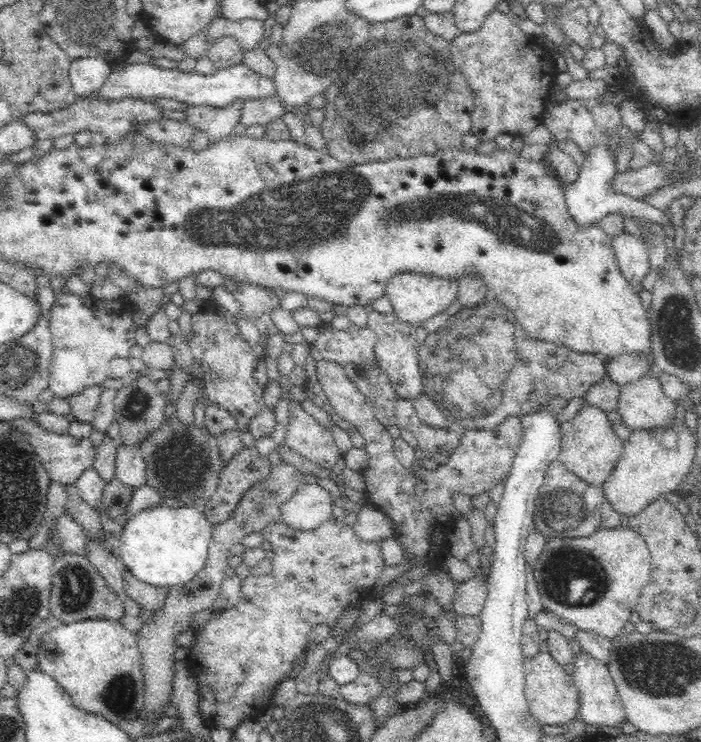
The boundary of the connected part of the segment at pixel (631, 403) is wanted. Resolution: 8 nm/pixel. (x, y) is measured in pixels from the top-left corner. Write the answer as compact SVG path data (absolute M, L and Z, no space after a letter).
M642 377L620 386L619 406L622 423L630 430L652 430L675 421L675 401L666 396L655 377Z

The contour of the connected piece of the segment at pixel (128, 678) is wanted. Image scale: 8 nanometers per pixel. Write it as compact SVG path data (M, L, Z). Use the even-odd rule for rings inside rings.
M87 618L72 624L60 623L42 637L38 645L37 668L51 676L70 695L76 707L104 717L115 726L122 721L138 720L138 714L143 710L145 688L140 651L134 632L123 627L120 621Z

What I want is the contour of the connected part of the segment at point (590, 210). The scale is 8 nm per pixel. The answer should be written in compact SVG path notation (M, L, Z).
M594 146L586 156L584 156L579 175L576 180L571 183L565 183L563 186L563 193L565 196L566 206L569 215L574 219L579 226L588 226L588 224L598 224L601 218L612 213L618 213L620 216L625 215L630 220L656 222L658 224L666 225L671 224L670 217L666 217L664 210L652 208L643 200L636 200L630 198L627 194L615 192L611 182L615 177L616 167L615 164L616 154L613 154L611 148L607 146Z

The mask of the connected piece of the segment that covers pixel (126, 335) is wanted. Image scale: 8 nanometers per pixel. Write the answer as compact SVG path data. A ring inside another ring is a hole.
M60 293L51 306L49 329L53 354L49 371L49 389L56 398L70 398L88 386L100 385L109 378L109 362L116 357L134 354L133 346L137 326L132 320L132 310L118 310L107 299L90 302L90 295Z

